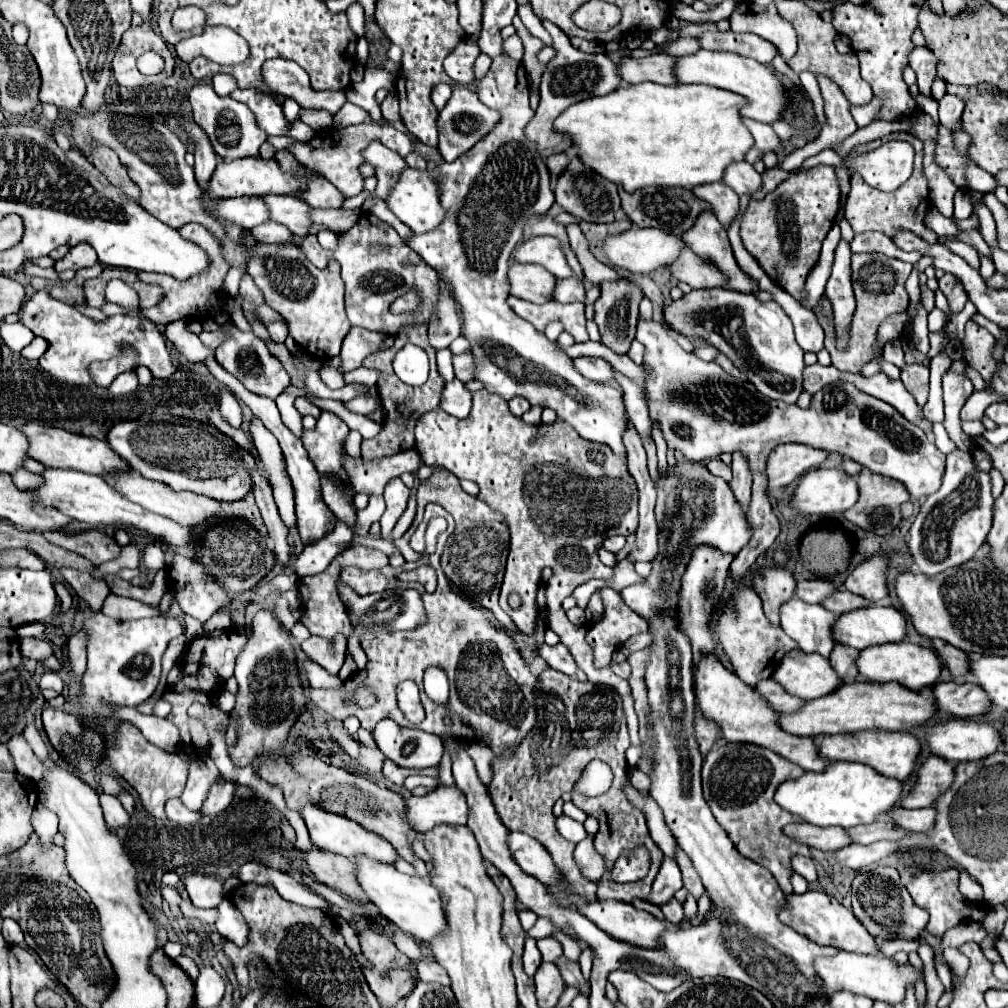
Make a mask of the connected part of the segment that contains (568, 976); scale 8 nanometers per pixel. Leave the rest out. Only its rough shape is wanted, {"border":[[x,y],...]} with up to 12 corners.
{"border":[[565,956],[555,960],[563,980],[579,986],[581,994],[589,996],[589,988],[581,976],[577,962]]}

